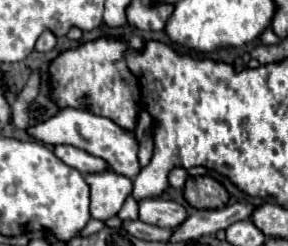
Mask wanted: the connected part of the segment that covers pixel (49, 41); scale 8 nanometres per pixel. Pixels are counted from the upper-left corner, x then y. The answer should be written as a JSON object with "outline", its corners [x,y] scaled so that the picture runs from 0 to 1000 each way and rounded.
{"outline":[[[156,126],[156,134],[142,134],[142,150],[135,150],[128,175],[122,175],[122,207],[163,215],[163,207],[177,207],[177,199],[191,191],[191,175],[198,175],[191,142],[184,142],[177,126]]]}

